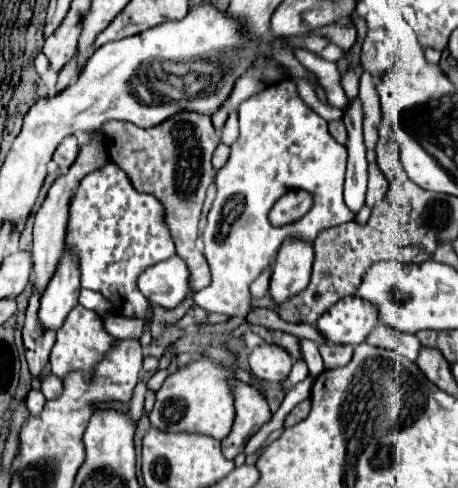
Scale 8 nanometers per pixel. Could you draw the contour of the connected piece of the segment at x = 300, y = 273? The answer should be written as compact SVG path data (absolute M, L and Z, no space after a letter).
M289 237L283 241L277 261L273 265L269 293L279 305L283 299L301 293L311 279L313 265L313 245L299 237Z

